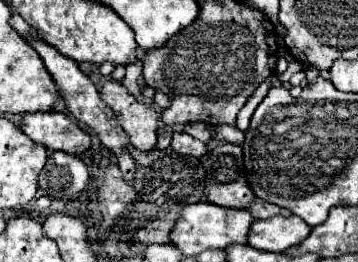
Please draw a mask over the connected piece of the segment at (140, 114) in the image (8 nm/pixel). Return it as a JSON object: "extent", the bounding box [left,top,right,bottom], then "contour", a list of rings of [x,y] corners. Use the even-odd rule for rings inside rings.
{"extent":[100,80,158,150],"contour":[[[106,80],[100,88],[102,100],[114,110],[120,126],[130,136],[130,144],[138,150],[156,148],[158,114],[152,106],[138,102],[124,84],[116,80]]]}

